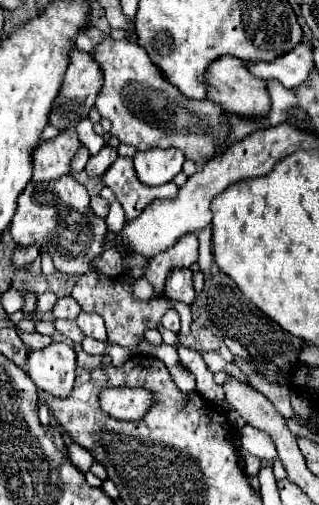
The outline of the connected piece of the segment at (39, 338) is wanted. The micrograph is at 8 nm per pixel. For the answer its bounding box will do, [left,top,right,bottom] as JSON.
[16,327,52,349]

